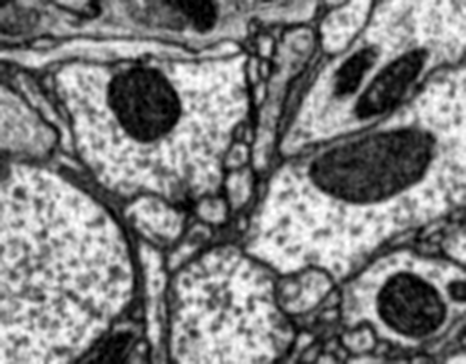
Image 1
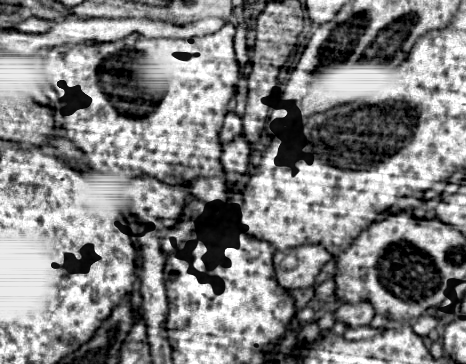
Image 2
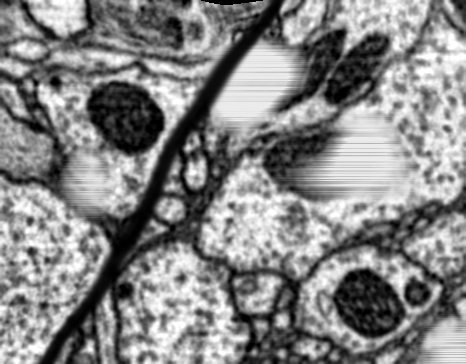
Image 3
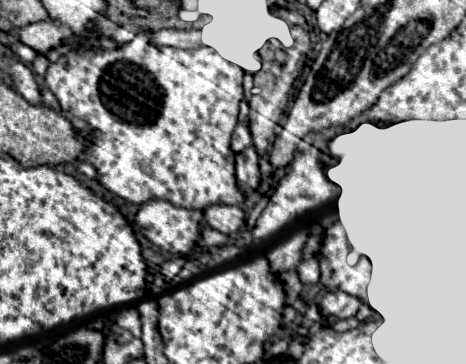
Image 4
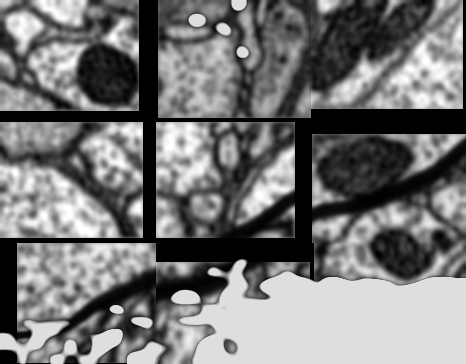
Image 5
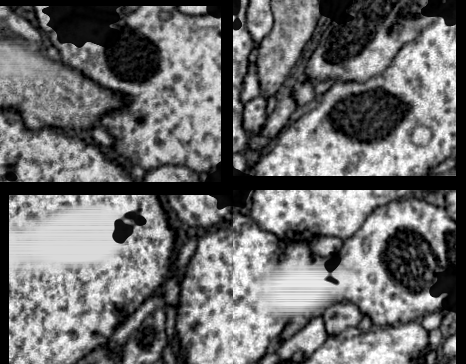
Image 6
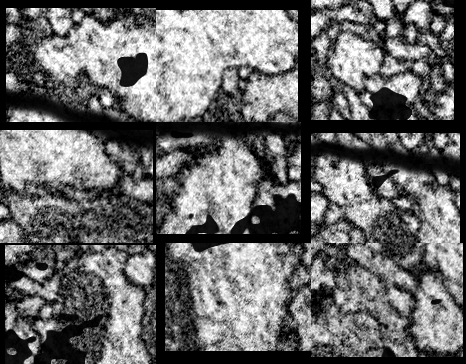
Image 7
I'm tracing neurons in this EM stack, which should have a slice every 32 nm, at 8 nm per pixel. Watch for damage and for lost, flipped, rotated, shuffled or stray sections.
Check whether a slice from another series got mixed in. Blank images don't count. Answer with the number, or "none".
7

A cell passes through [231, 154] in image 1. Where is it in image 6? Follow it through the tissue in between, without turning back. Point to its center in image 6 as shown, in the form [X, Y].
[252, 85]

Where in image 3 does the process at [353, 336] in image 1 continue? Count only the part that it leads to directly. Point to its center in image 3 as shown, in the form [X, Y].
[310, 349]

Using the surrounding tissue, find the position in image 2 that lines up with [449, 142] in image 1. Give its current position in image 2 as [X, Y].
[440, 108]

